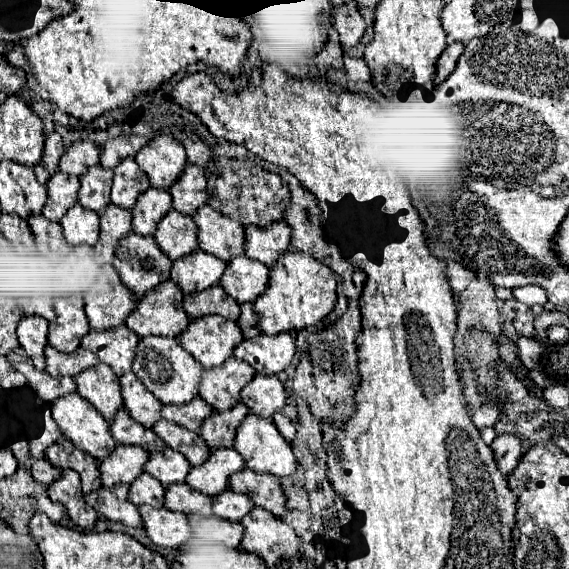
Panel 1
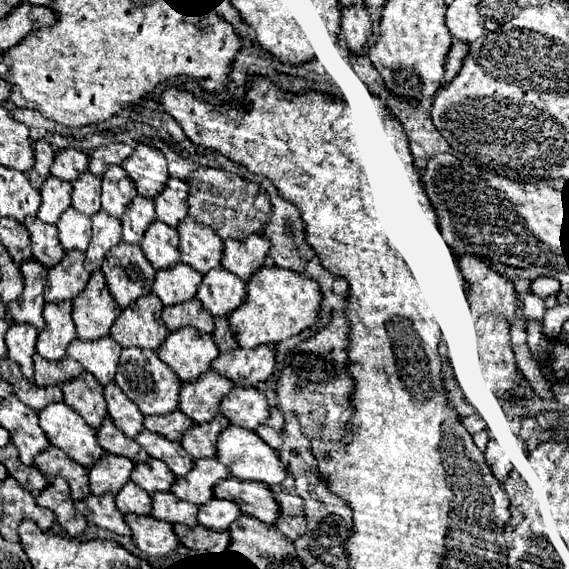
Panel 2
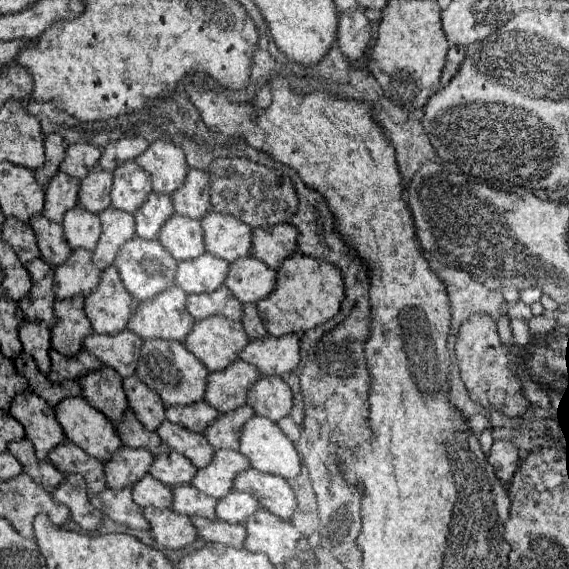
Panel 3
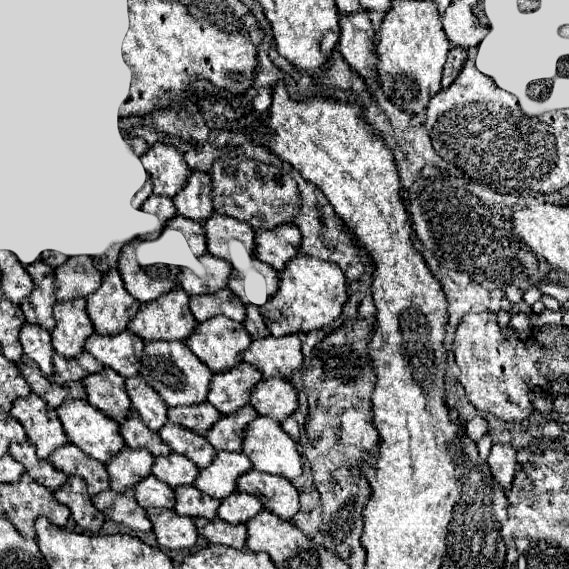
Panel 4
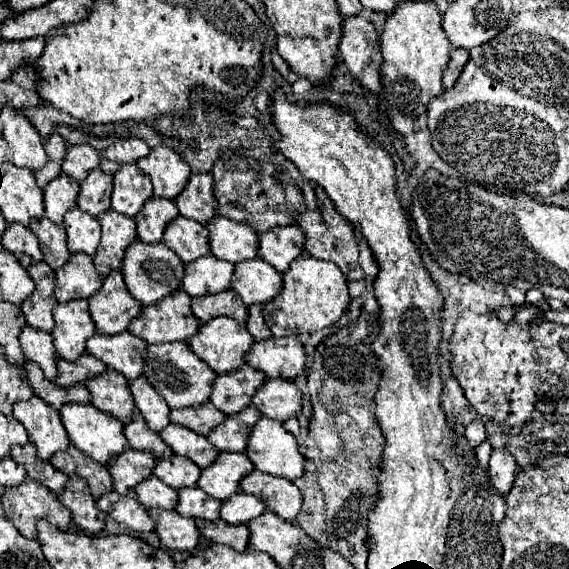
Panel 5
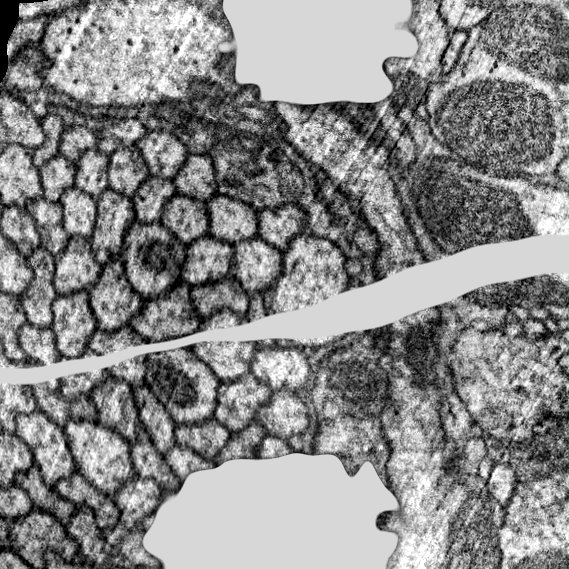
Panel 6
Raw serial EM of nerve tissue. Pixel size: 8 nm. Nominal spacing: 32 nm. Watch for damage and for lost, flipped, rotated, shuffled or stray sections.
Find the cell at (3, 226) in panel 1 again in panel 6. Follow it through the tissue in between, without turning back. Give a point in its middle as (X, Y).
(19, 226)

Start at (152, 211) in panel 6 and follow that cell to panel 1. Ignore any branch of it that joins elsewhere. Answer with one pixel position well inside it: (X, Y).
(149, 209)

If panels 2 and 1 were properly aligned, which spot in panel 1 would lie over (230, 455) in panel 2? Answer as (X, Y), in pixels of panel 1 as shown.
(249, 446)

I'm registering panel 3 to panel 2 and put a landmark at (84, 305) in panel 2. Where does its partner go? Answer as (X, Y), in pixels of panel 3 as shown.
(96, 299)

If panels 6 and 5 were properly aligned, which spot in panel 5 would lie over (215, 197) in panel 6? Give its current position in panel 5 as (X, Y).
(219, 220)

